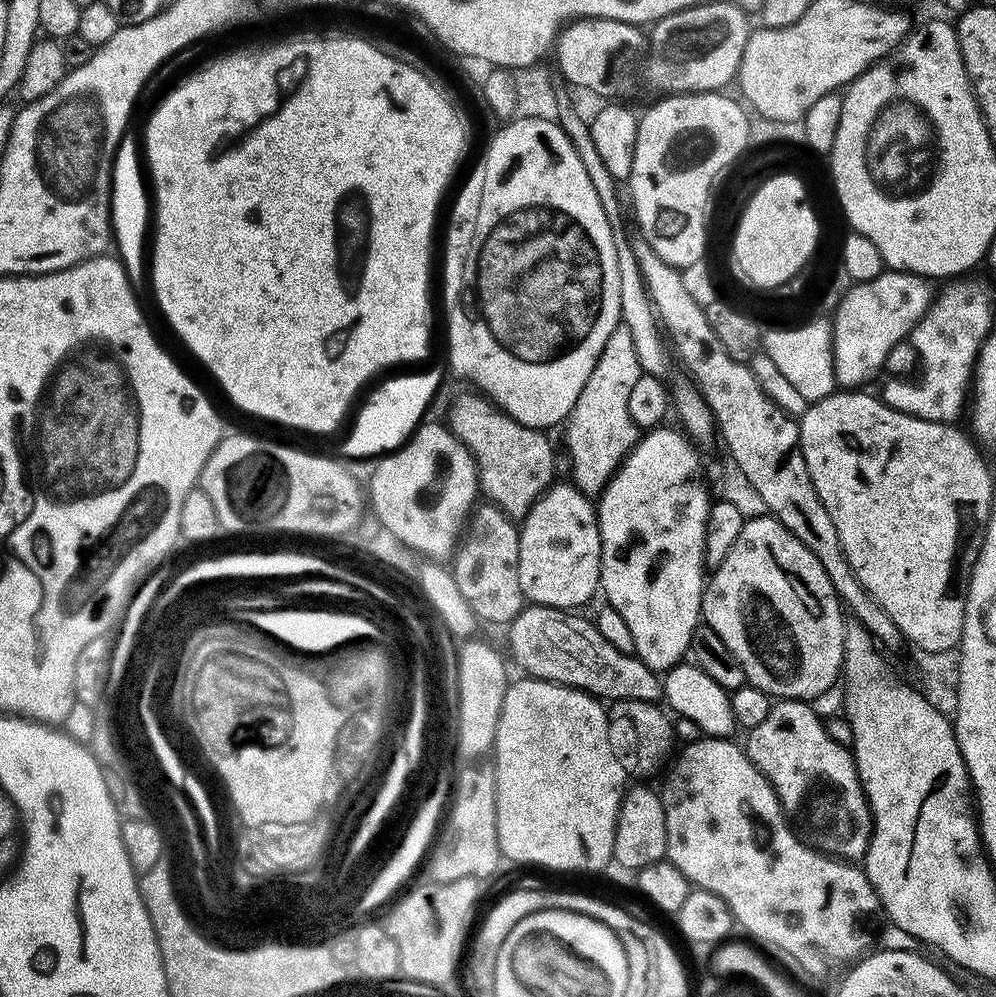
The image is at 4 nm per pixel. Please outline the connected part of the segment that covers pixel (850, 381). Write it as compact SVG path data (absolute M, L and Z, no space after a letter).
M885 270L878 278L868 280L864 284L853 283L841 302L837 305L834 315L831 317L832 326L832 361L834 362L834 374L837 385L848 390L856 390L867 380L872 380L876 375L881 375L886 354L898 346L898 342L908 340L912 335L912 329L916 323L927 314L928 308L933 302L934 291L927 279L916 276L912 272L898 272Z

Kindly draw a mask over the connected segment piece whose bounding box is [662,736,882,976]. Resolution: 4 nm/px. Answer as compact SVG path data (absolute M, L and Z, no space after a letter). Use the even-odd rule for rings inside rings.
M704 736L693 744L684 744L680 757L671 761L672 769L662 789L668 863L682 870L689 885L718 894L731 910L733 921L739 927L741 924L753 941L761 940L756 942L781 948L806 971L820 976L831 968L843 969L859 961L873 947L874 932L872 936L868 927L876 911L882 908L867 872L859 863L817 850L811 843L803 844L796 837L797 829L790 823L772 781L734 741L722 736Z

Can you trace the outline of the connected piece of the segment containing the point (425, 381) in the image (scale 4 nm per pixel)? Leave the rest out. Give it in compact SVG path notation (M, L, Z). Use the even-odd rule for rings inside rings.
M432 368L429 372L416 372L413 376L398 376L380 384L368 396L368 401L360 408L352 433L344 440L344 452L348 456L374 456L395 452L408 442L425 419L424 411L432 400L432 395L440 388L440 372Z

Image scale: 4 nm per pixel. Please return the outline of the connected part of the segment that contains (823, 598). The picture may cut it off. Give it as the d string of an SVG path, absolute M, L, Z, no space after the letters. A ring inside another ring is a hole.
M763 514L764 516L756 516L745 519L742 526L742 534L738 534L738 542L734 542L734 546L730 546L730 554L726 554L726 558L721 564L715 565L716 572L707 577L704 586L704 597L702 598L702 620L707 627L714 630L714 634L718 634L718 638L722 638L722 642L726 642L726 647L734 653L734 658L738 658L739 664L744 671L745 681L749 685L756 687L760 691L764 691L771 698L779 698L781 700L802 700L805 702L816 702L823 692L828 692L832 687L837 687L838 681L842 676L844 667L844 625L846 623L846 612L842 607L841 600L836 596L834 586L830 586L830 582L822 578L822 562L818 562L818 558L814 558L814 554L805 546L797 536L793 536L792 531L785 526L781 520L777 520L771 514Z

